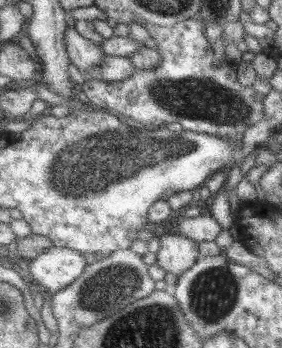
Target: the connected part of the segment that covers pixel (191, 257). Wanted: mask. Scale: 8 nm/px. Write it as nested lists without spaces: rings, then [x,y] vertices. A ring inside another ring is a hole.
[[[178,233],[162,234],[160,244],[157,264],[175,276],[180,277],[191,270],[201,258],[199,243],[193,241],[193,238]]]

